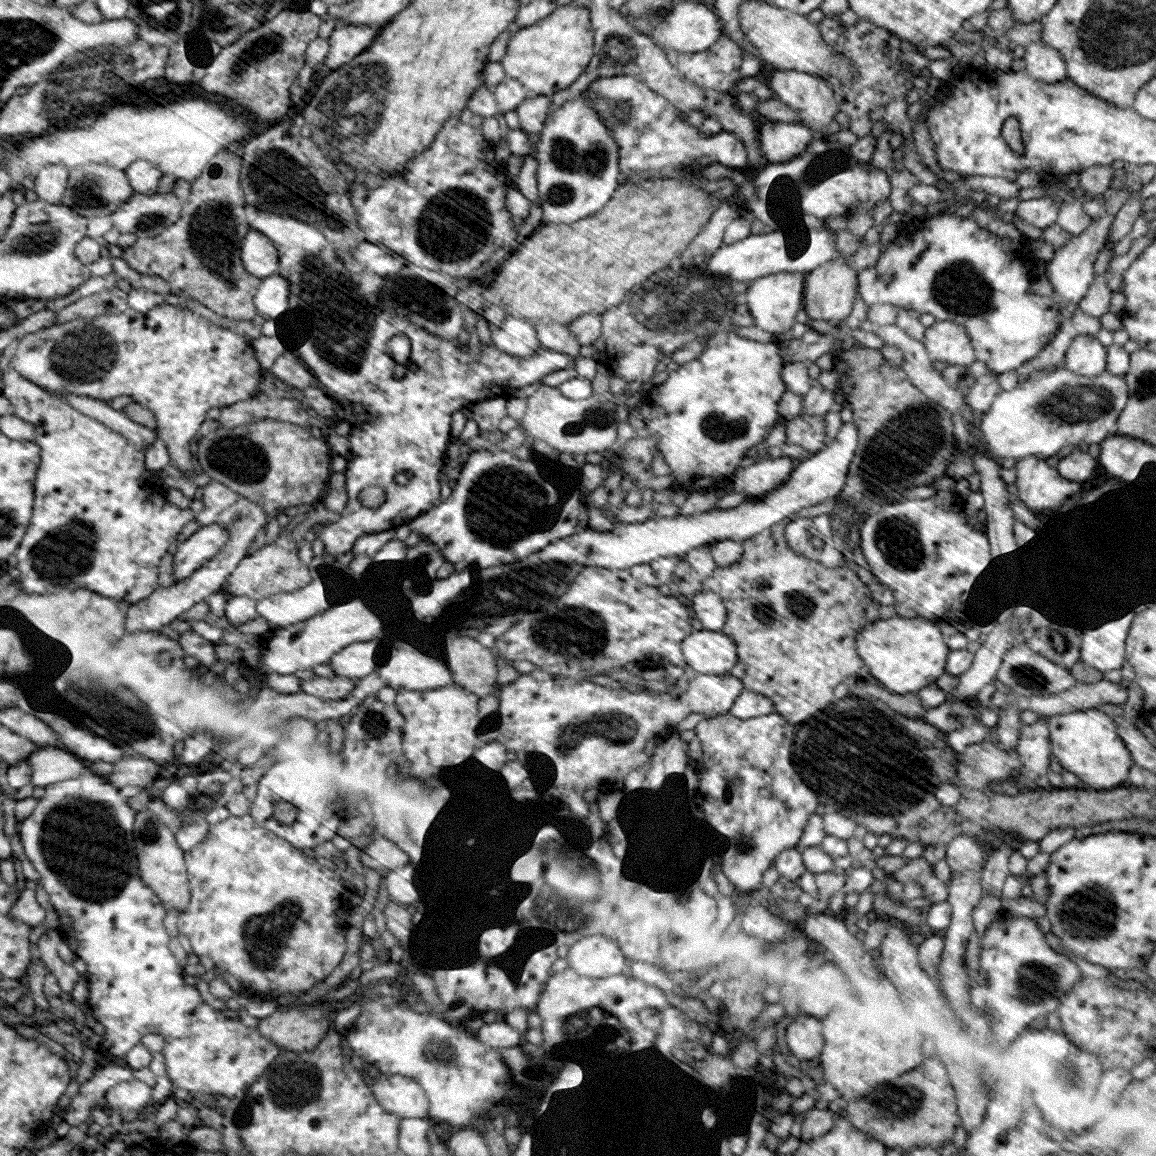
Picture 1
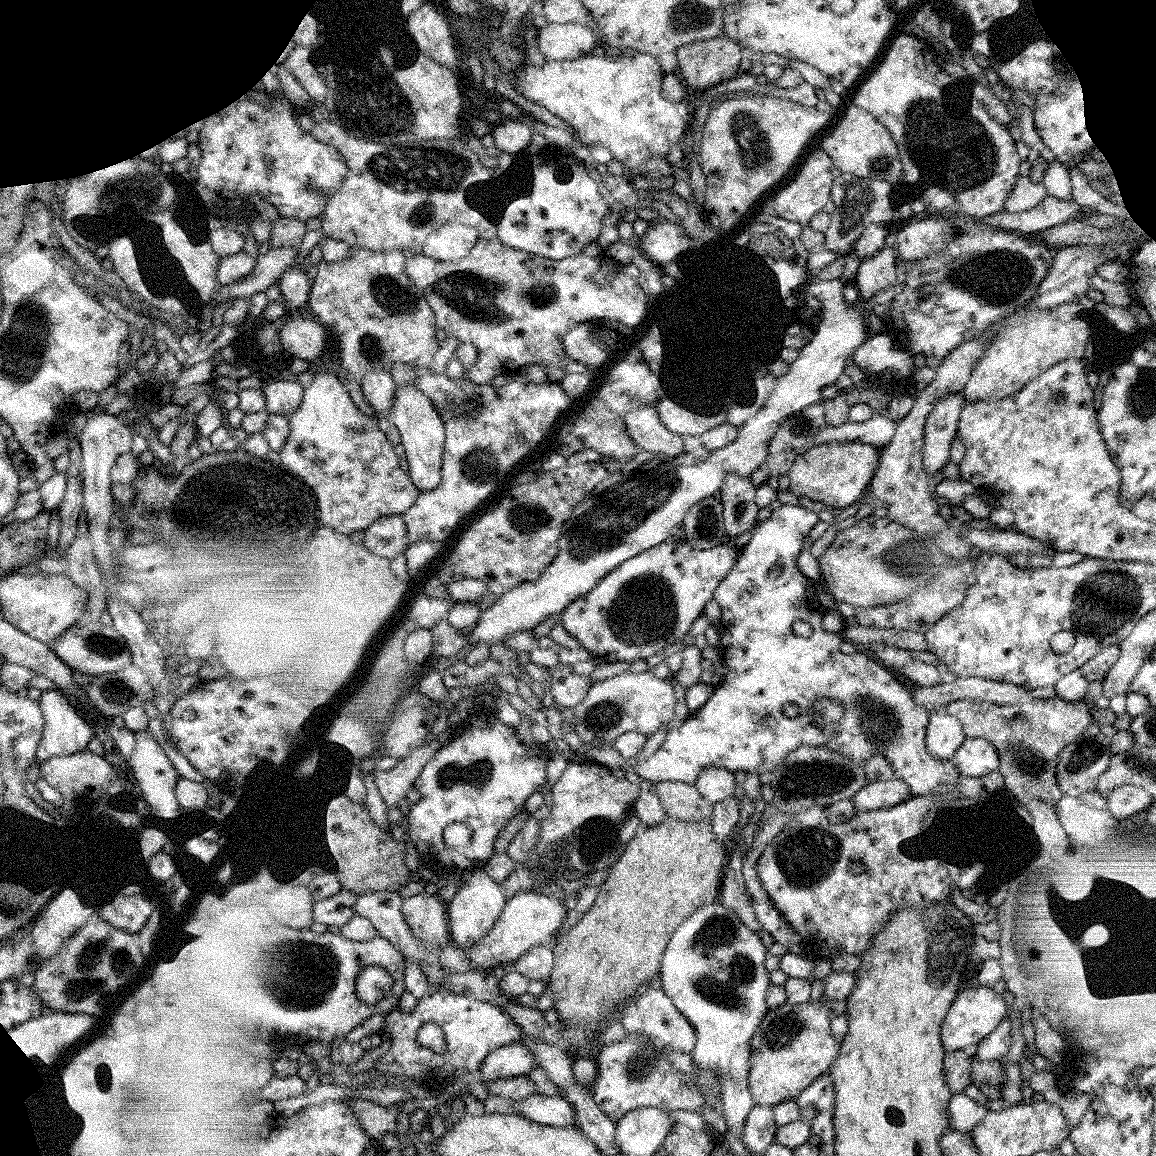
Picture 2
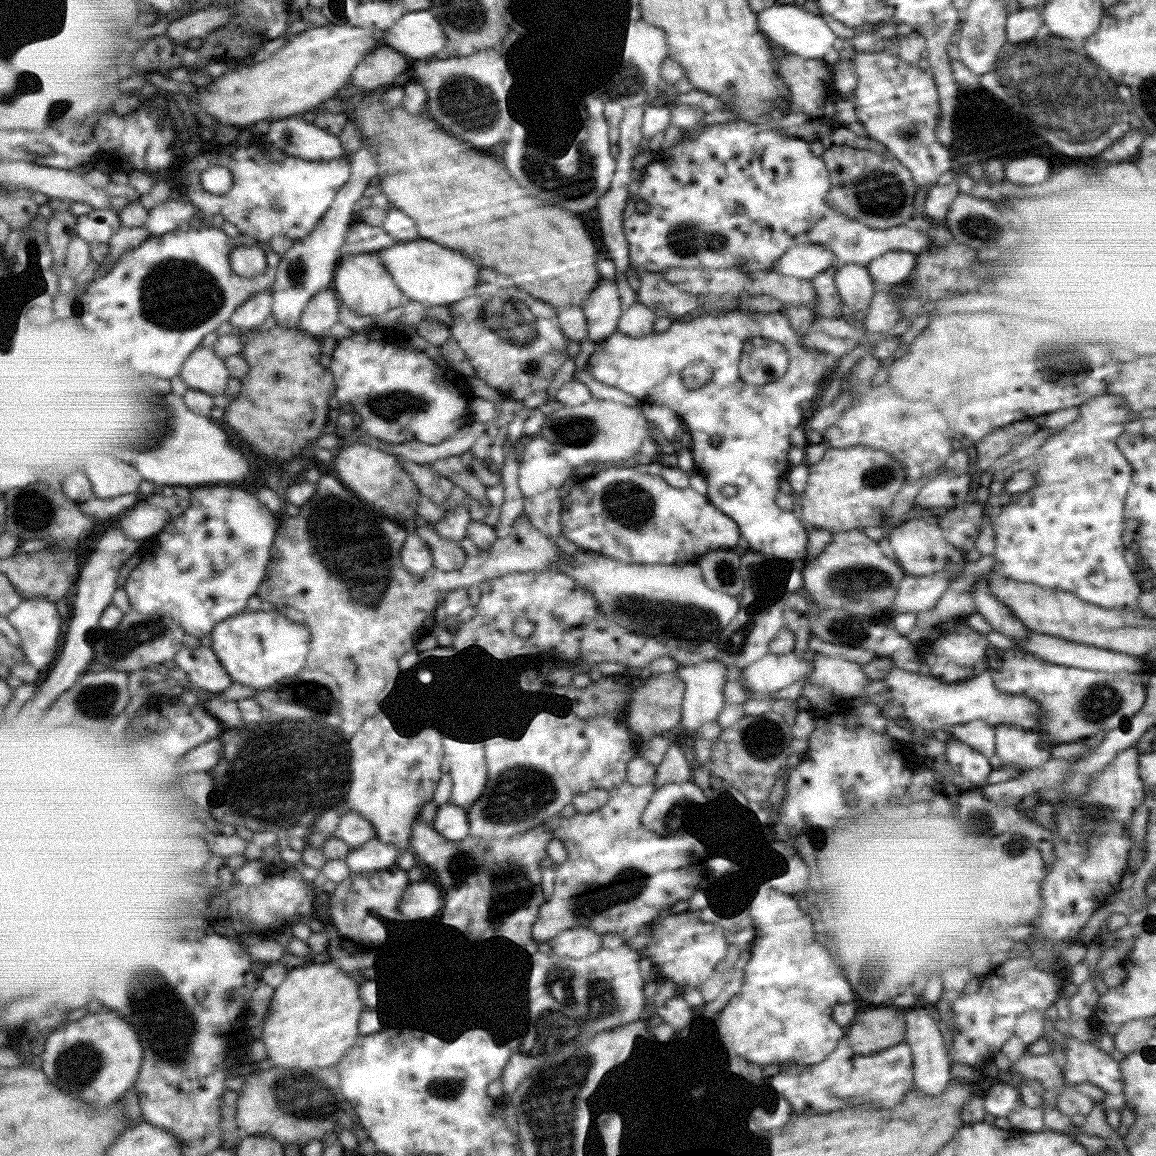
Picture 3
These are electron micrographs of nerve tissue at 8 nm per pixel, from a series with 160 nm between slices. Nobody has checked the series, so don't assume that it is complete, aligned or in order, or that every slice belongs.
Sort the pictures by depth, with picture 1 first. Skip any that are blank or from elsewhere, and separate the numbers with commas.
1, 2, 3

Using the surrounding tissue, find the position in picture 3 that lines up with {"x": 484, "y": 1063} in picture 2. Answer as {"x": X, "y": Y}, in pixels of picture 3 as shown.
{"x": 318, "y": 153}

